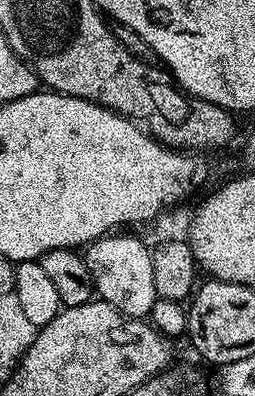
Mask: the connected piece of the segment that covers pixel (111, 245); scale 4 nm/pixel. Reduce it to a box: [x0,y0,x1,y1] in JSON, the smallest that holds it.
[87,233,158,320]

